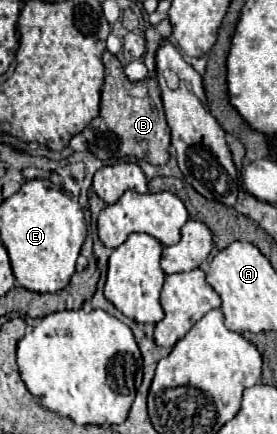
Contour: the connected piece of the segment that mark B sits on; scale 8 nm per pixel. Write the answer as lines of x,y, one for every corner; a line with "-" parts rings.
103,54
105,82
101,88
101,114
81,132
87,140
89,152
103,162
117,160
123,156
135,156
149,164
163,166
169,160
169,126
161,104
161,92
153,78
141,82
129,82
123,74
121,62
111,54

